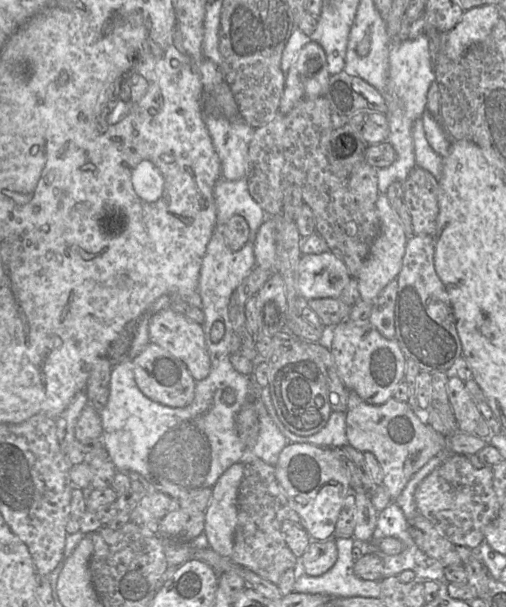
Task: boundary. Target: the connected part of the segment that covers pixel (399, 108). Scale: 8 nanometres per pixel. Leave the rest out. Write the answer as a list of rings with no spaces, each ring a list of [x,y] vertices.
[[[422,34],[416,39],[393,41],[388,54],[388,81],[383,93],[387,106],[388,141],[395,150],[396,159],[388,167],[376,170],[377,186],[380,194],[385,194],[390,184],[403,183],[409,172],[416,166],[412,125],[420,119],[426,110],[427,91],[435,80],[435,74],[429,54],[428,38]]]

